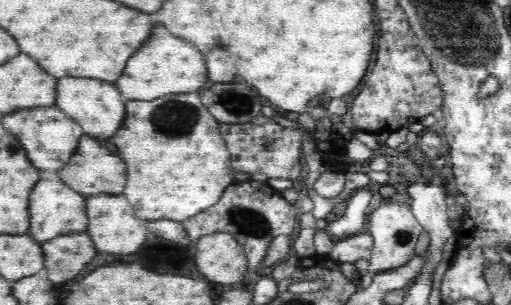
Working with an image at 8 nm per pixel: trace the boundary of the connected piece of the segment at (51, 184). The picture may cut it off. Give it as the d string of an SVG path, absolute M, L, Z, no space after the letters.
M39 178L29 192L27 210L29 210L28 233L37 241L45 242L58 234L78 233L86 229L84 197L61 180Z

